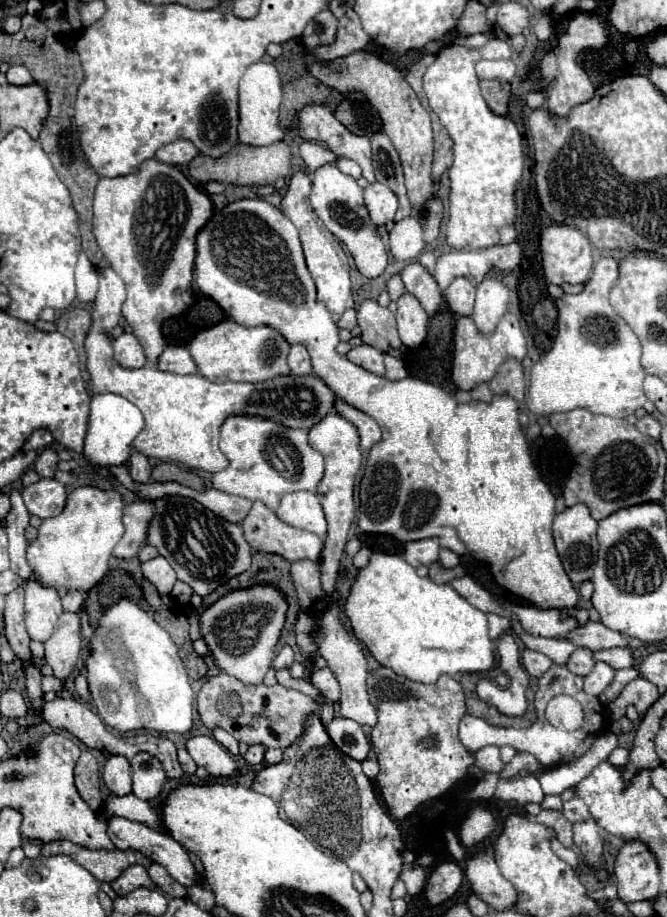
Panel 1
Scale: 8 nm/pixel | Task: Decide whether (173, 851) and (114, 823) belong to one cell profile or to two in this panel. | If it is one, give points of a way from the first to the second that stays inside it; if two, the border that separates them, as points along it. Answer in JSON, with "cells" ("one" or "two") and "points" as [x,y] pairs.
{"cells":"one","points":[[165,842],[144,841],[125,826]]}

